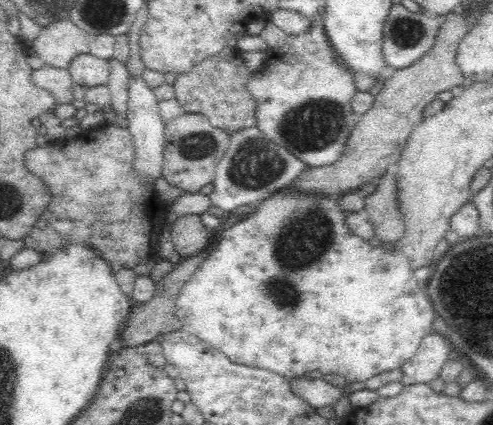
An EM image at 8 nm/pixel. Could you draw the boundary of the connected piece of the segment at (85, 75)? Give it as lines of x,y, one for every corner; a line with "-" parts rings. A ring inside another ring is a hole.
80,54
72,60
70,78
72,78
72,84
84,86
84,88
106,86
110,80
110,60
102,60
92,54

